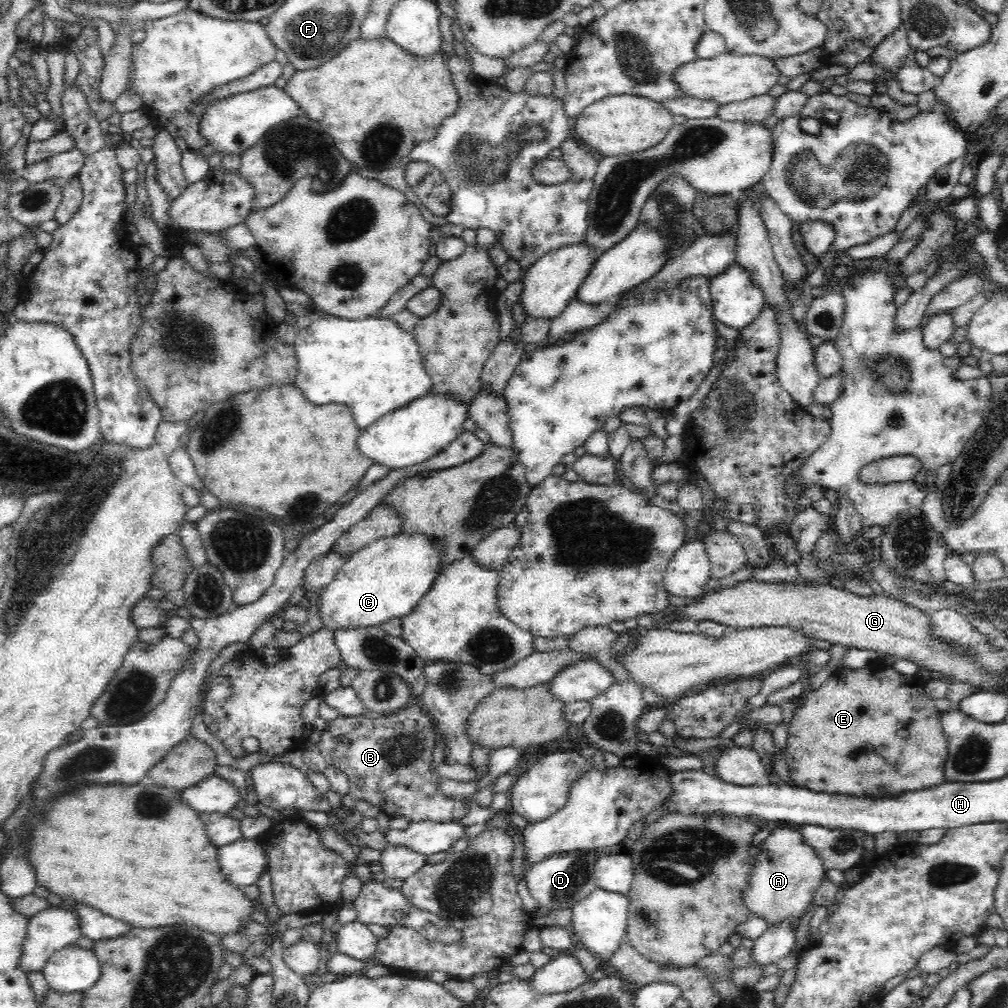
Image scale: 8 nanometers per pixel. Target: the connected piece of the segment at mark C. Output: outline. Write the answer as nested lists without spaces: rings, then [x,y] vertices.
[[[397,533],[394,536],[374,540],[364,548],[349,555],[348,560],[338,569],[334,580],[319,590],[318,608],[320,618],[323,620],[323,626],[328,631],[360,629],[370,626],[379,626],[379,624],[382,624],[388,619],[402,618],[403,616],[410,614],[410,612],[414,610],[414,607],[420,602],[420,599],[431,590],[431,584],[434,583],[434,580],[439,576],[439,572],[442,568],[442,549],[438,548],[438,545],[436,545],[426,533]]]

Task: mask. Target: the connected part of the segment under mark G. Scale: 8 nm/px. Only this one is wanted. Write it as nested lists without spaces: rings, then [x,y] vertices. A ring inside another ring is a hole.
[[[740,581],[736,583],[736,586],[732,586],[732,588],[724,588],[724,590],[720,590],[720,592],[714,591],[714,594],[710,594],[710,596],[704,596],[700,602],[696,602],[696,604],[692,604],[692,606],[686,606],[686,608],[682,608],[680,610],[680,614],[678,616],[688,616],[688,619],[694,619],[696,622],[700,623],[703,620],[711,620],[714,623],[720,623],[724,625],[727,629],[735,630],[736,628],[759,628],[761,625],[792,625],[792,627],[798,627],[798,629],[802,629],[804,633],[811,634],[811,636],[816,637],[817,640],[828,641],[832,644],[842,644],[844,646],[850,648],[859,648],[864,650],[873,650],[874,652],[883,653],[888,656],[894,656],[894,658],[900,660],[910,660],[910,662],[914,662],[917,666],[921,666],[922,668],[926,668],[931,672],[940,672],[943,674],[948,681],[954,680],[954,682],[960,682],[960,684],[972,684],[972,686],[976,686],[976,688],[981,690],[994,690],[997,692],[1001,692],[996,689],[984,689],[985,682],[985,674],[983,674],[978,668],[967,658],[967,656],[957,656],[949,646],[943,646],[942,643],[938,643],[938,641],[934,641],[932,637],[930,637],[930,633],[928,633],[929,620],[927,620],[928,613],[924,612],[912,605],[906,604],[901,600],[896,600],[887,596],[882,595],[872,595],[872,596],[859,596],[850,591],[847,591],[844,588],[837,588],[837,584],[826,584],[826,583],[766,583],[764,581]]]

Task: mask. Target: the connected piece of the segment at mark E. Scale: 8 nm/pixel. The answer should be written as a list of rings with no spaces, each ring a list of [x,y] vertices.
[[[868,664],[864,668],[852,669],[852,670],[844,667],[838,668],[837,670],[834,670],[831,676],[819,689],[802,693],[800,695],[800,703],[795,708],[792,719],[788,724],[788,735],[787,735],[786,748],[784,753],[785,753],[786,762],[788,764],[788,774],[790,780],[792,780],[792,782],[795,782],[796,786],[807,787],[807,789],[811,790],[812,792],[817,792],[817,793],[824,792],[824,793],[828,793],[829,795],[850,796],[851,798],[868,797],[872,799],[888,799],[888,798],[894,799],[898,795],[906,794],[908,791],[924,791],[930,787],[938,787],[939,784],[942,784],[947,780],[946,773],[944,772],[944,763],[945,760],[947,759],[947,738],[946,735],[943,733],[943,728],[941,725],[941,712],[936,708],[935,701],[930,697],[924,696],[923,686],[920,686],[920,684],[918,684],[918,686],[916,686],[916,684],[912,684],[912,682],[910,682],[910,680],[906,678],[906,675],[902,675],[901,673],[898,673],[895,669],[893,669],[893,667],[884,666],[882,664]]]

